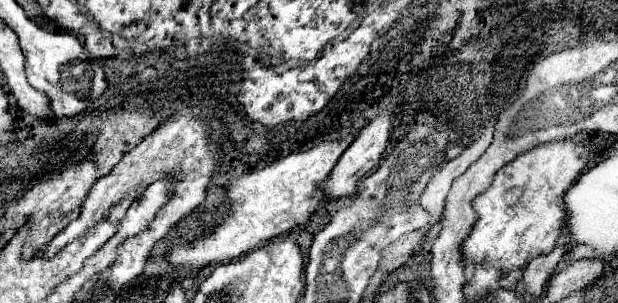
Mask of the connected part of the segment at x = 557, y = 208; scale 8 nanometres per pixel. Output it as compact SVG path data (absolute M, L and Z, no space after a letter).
M566 139L564 143L550 141L544 145L538 145L526 153L518 155L508 165L504 165L496 173L488 191L474 199L474 209L476 209L478 217L476 217L468 237L460 245L462 261L470 263L470 265L490 265L506 275L514 269L526 267L534 257L548 255L556 247L556 239L560 237L562 221L566 215L562 197L564 197L566 189L570 189L570 185L574 185L574 181L578 179L578 175L582 173L582 169L586 165L588 165L588 149L584 145L582 147L576 145L570 139Z

